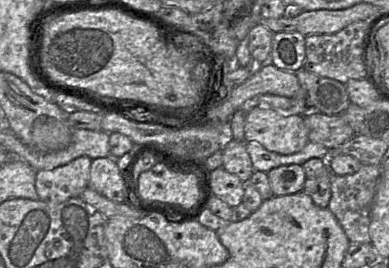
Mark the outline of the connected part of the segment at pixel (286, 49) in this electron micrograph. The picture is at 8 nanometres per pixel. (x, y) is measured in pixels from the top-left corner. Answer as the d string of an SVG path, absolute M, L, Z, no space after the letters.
M277 32L273 34L270 59L277 68L296 72L305 60L305 36L299 32Z

